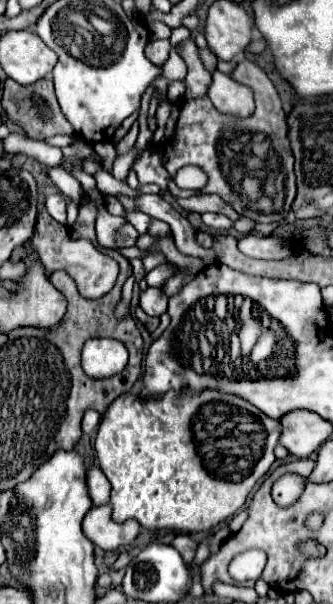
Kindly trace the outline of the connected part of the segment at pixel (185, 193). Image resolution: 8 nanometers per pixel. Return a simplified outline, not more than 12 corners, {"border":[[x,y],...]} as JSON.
{"border":[[251,60],[249,118],[207,96],[171,102],[155,144],[173,182],[195,164],[201,194],[255,222],[283,222],[297,188],[281,98]]}

